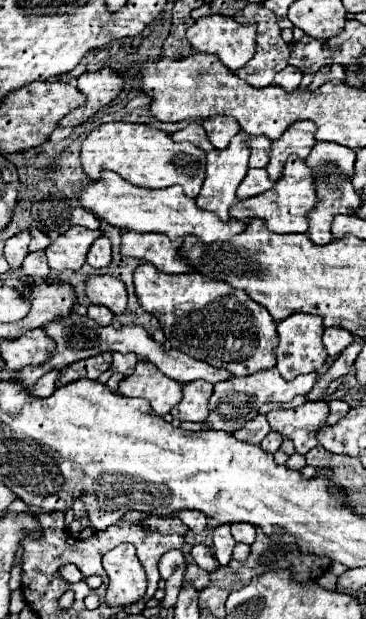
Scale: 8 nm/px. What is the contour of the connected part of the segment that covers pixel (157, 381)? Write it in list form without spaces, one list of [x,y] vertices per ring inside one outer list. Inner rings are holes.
[[[138,362],[134,374],[126,376],[118,384],[118,392],[124,396],[136,396],[150,402],[150,408],[164,416],[182,398],[182,384],[160,374],[152,362]]]

